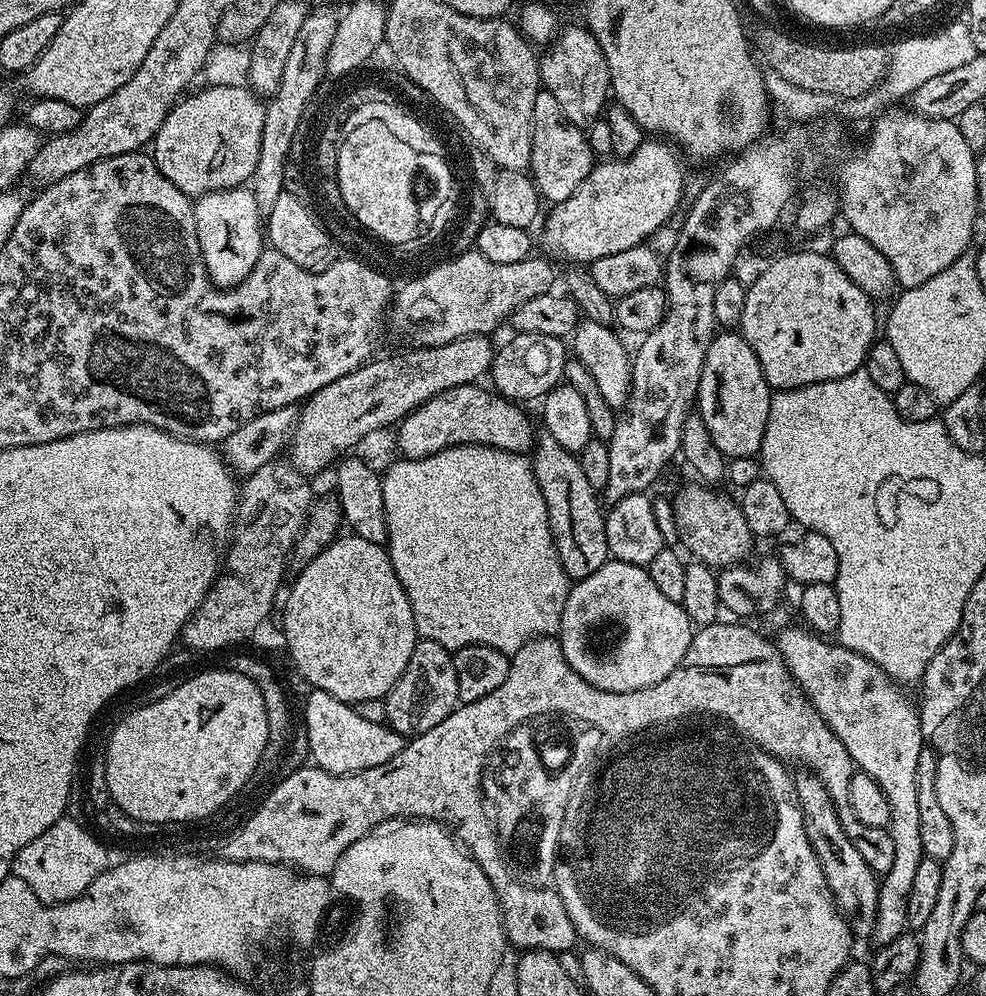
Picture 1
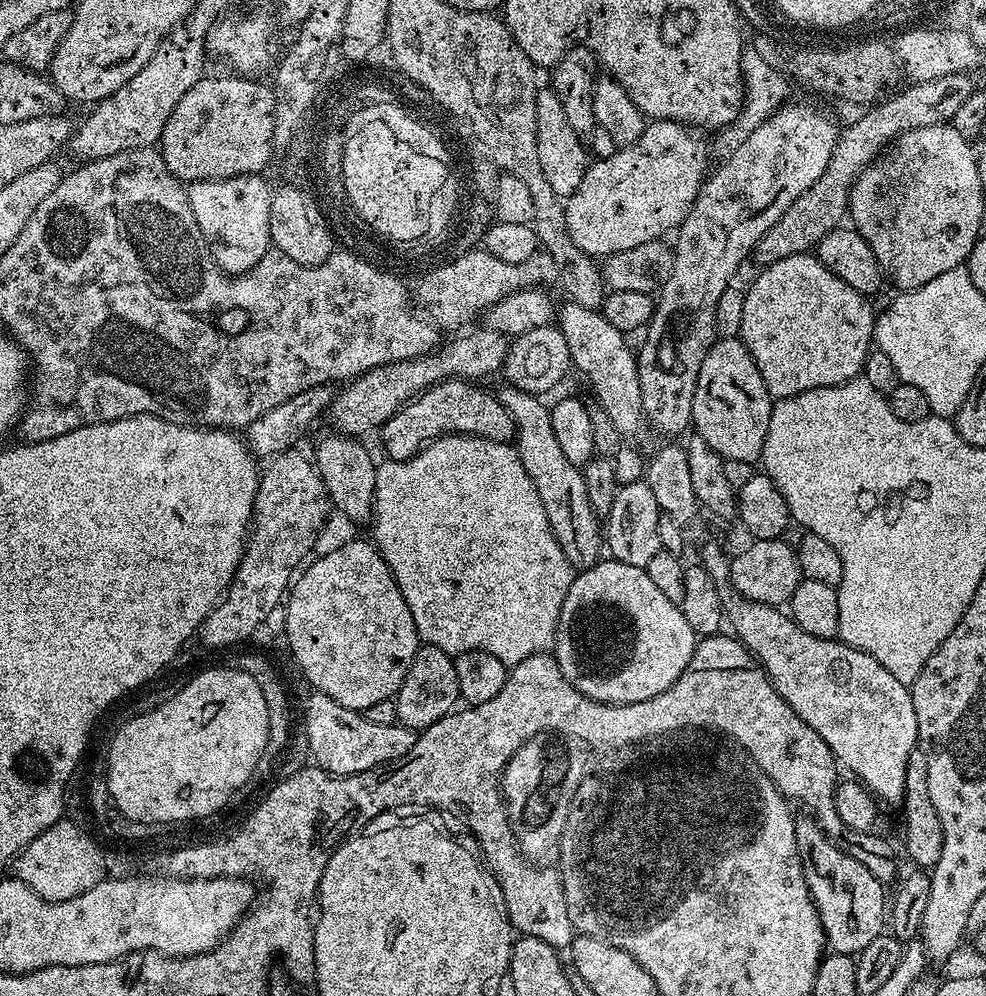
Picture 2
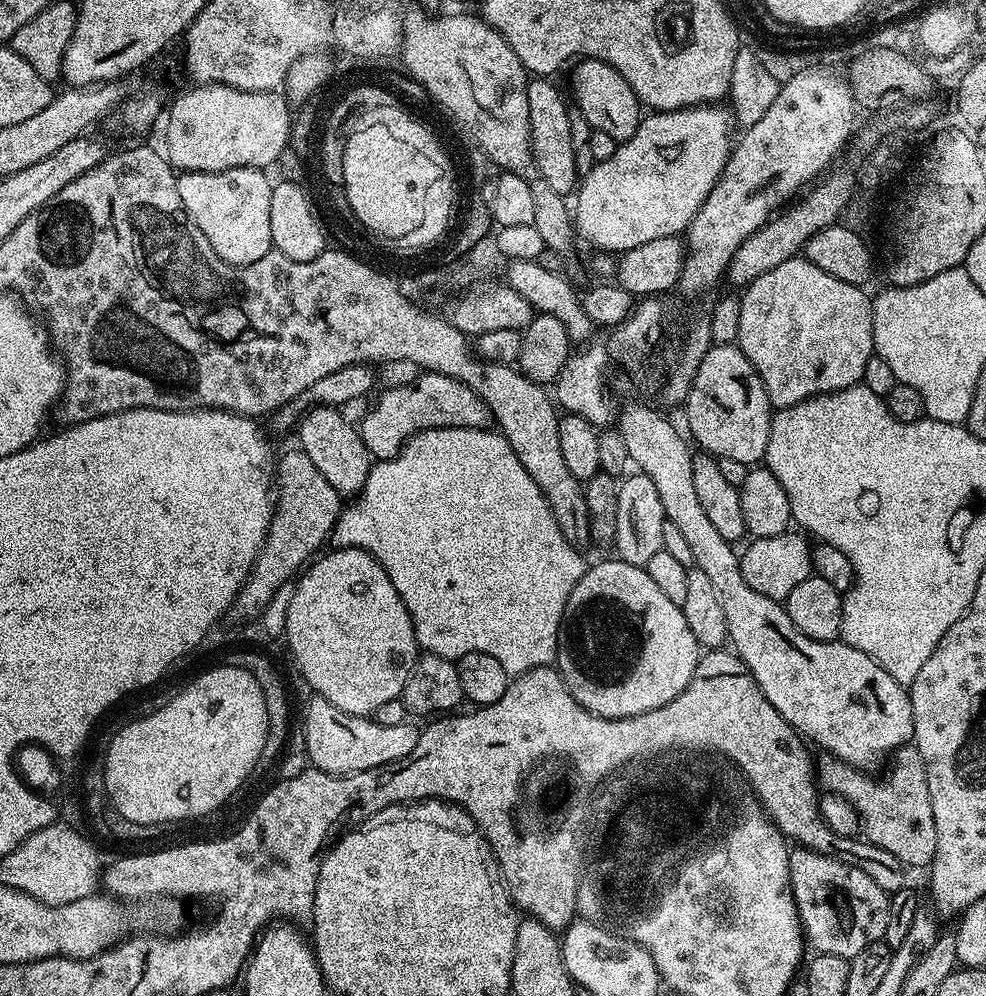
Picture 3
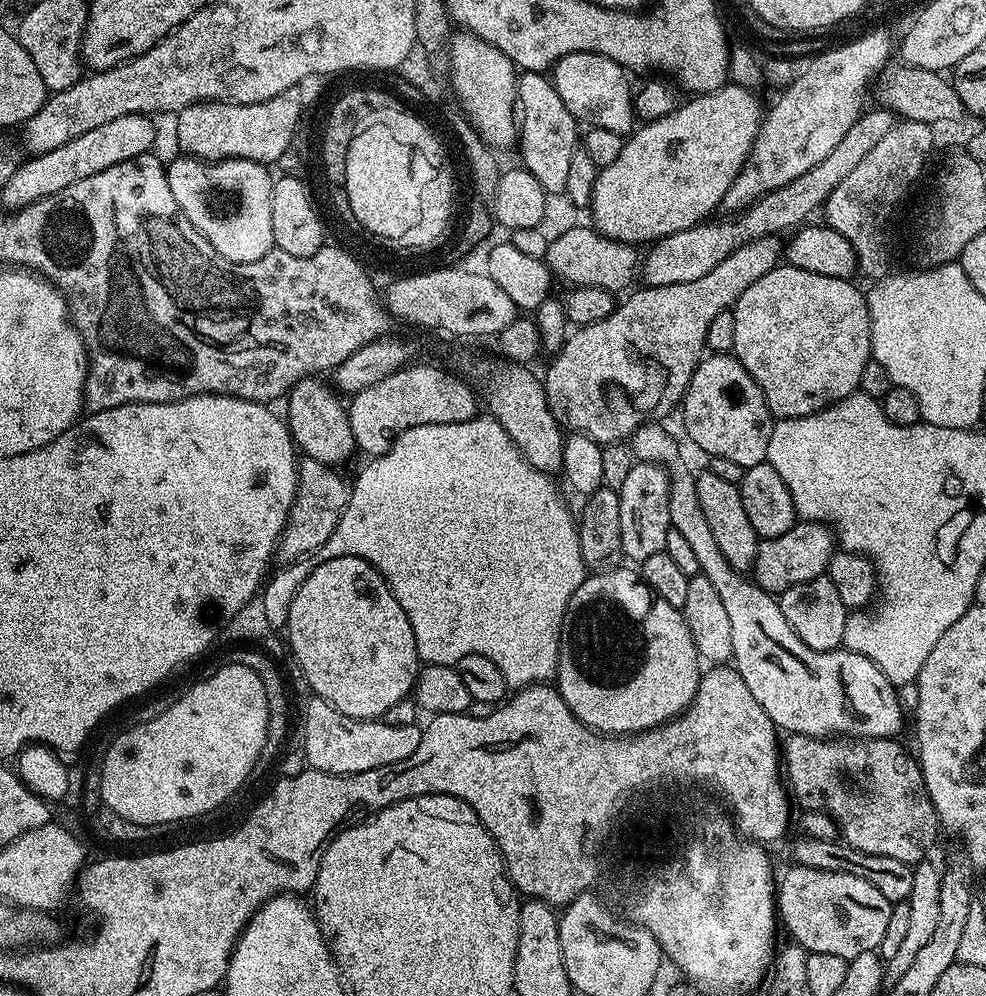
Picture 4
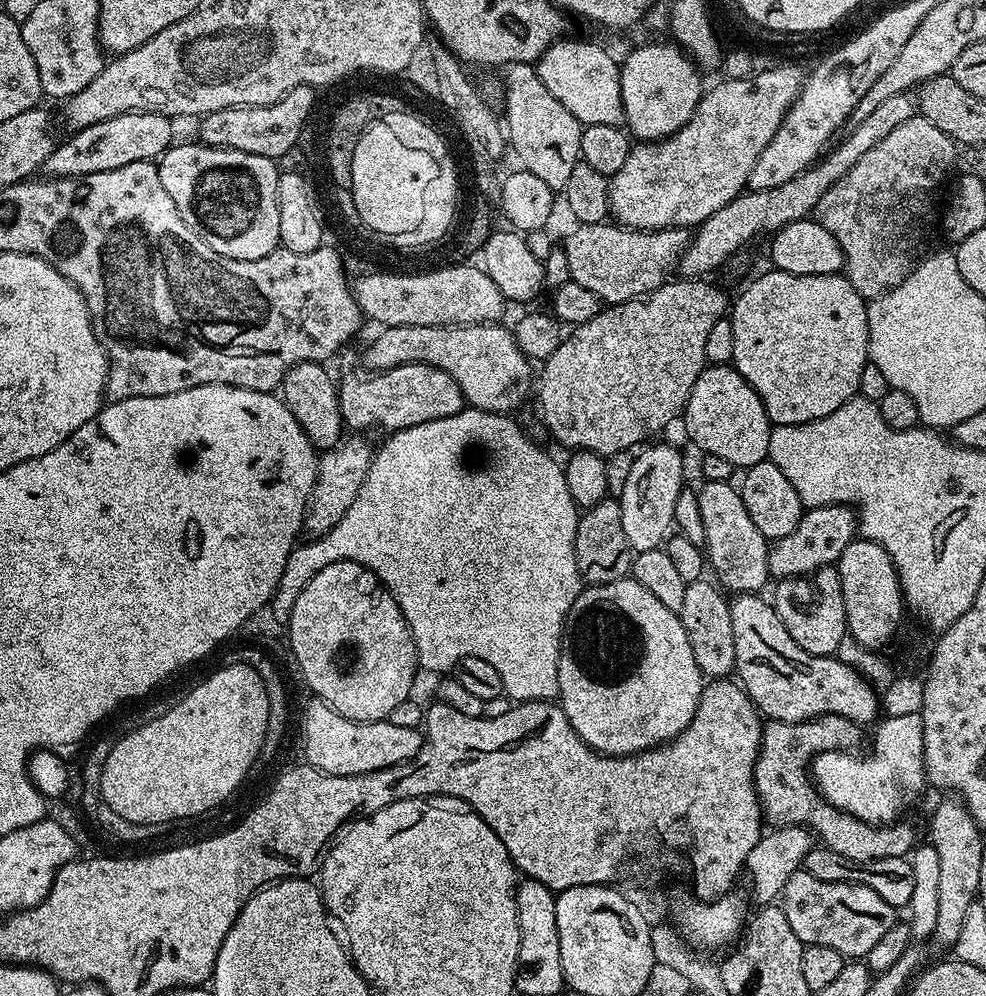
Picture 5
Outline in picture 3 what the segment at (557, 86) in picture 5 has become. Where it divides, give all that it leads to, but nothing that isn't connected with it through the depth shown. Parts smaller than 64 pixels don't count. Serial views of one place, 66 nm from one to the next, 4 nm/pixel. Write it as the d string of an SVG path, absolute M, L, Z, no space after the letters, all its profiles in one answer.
M584 58L579 63L581 64L572 72L571 99L574 104L576 99L575 107L586 118L586 122L591 124L595 131L610 134L610 138L618 142L634 138L634 130L638 130L642 119L642 105L630 82L626 82L626 78L622 78L622 74L614 70L614 66L601 60Z

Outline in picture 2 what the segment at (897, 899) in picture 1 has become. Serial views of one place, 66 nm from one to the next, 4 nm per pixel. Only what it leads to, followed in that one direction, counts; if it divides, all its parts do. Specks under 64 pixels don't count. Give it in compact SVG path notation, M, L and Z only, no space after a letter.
M708 540L700 548L698 562L714 578L714 586L718 586L718 598L722 598L725 617L732 620L731 631L737 640L752 653L772 680L772 685L780 692L782 699L793 708L810 726L810 730L818 730L818 738L830 746L837 761L849 768L855 777L871 793L877 801L885 800L888 804L903 805L906 790L906 770L908 759L918 747L918 717L914 715L914 702L909 685L898 682L886 666L874 662L870 654L848 644L840 643L839 639L827 640L814 638L814 634L806 634L802 626L792 621L791 615L784 616L779 607L771 604L759 604L753 600L745 600L734 590L728 580L729 553L724 553L714 541Z

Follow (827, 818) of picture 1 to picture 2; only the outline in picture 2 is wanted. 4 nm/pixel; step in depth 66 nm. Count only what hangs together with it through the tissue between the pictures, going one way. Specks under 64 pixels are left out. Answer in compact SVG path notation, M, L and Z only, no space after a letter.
M811 815L796 820L796 845L802 874L820 915L827 947L832 952L858 954L886 928L885 885L858 858L850 858L834 843Z

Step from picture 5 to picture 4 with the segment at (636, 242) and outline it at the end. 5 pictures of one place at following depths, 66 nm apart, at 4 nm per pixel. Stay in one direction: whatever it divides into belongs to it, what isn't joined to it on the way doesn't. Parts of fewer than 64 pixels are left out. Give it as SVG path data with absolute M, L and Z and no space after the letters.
M587 227L568 228L557 240L556 237L549 239L544 263L559 279L561 276L568 286L598 286L613 294L631 289L632 279L637 279L638 276L637 249L631 244L623 244L617 240L611 240L609 236L603 236L596 231L595 227Z

